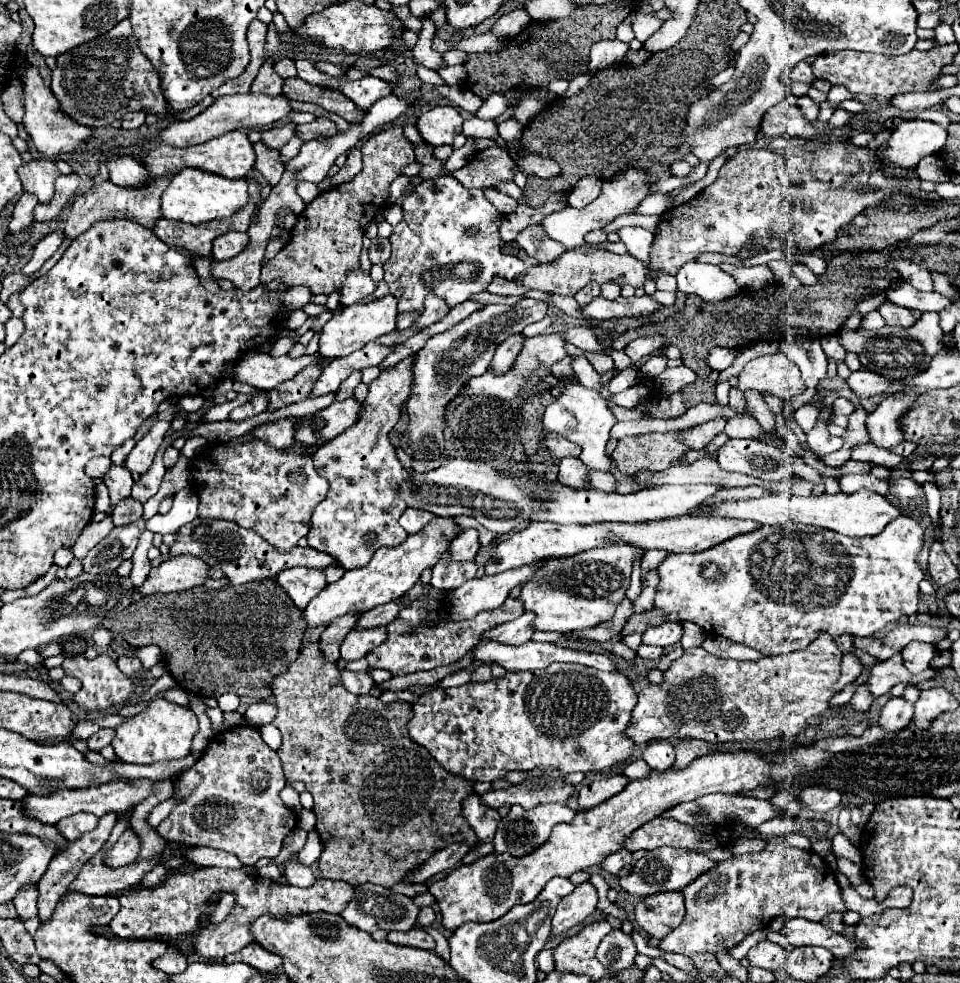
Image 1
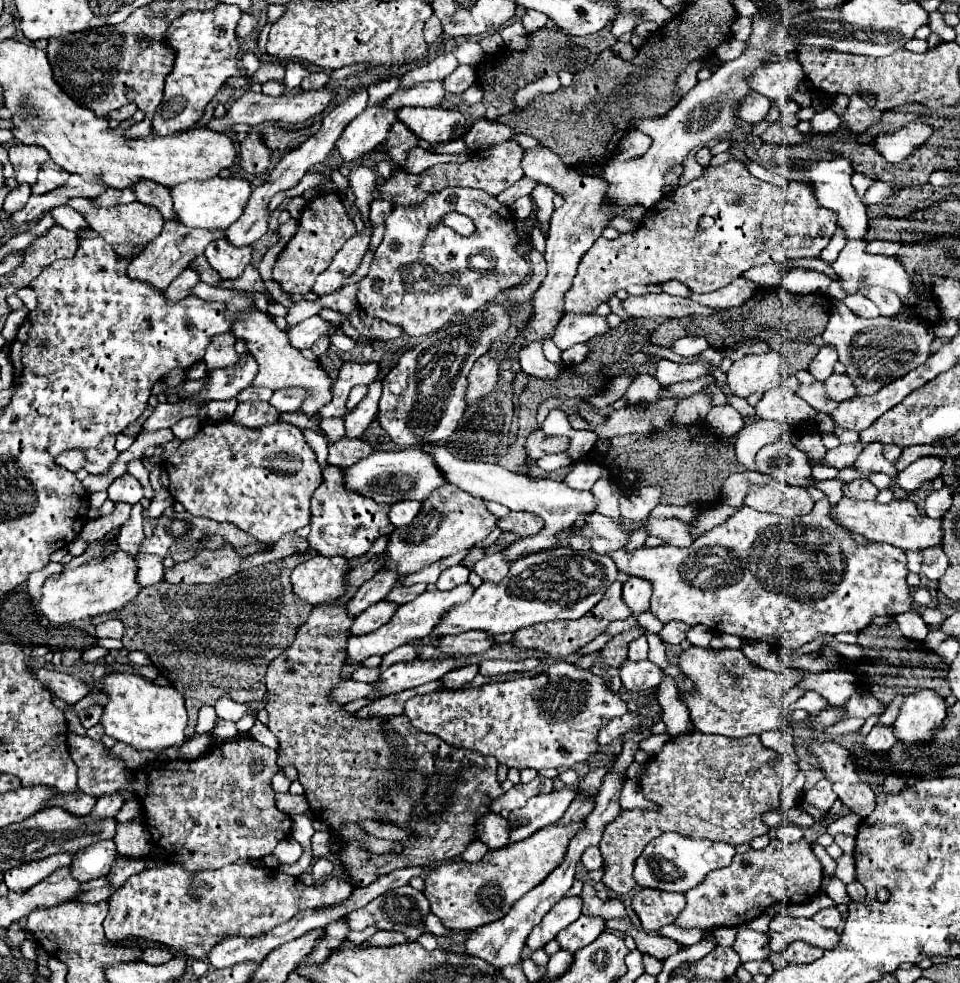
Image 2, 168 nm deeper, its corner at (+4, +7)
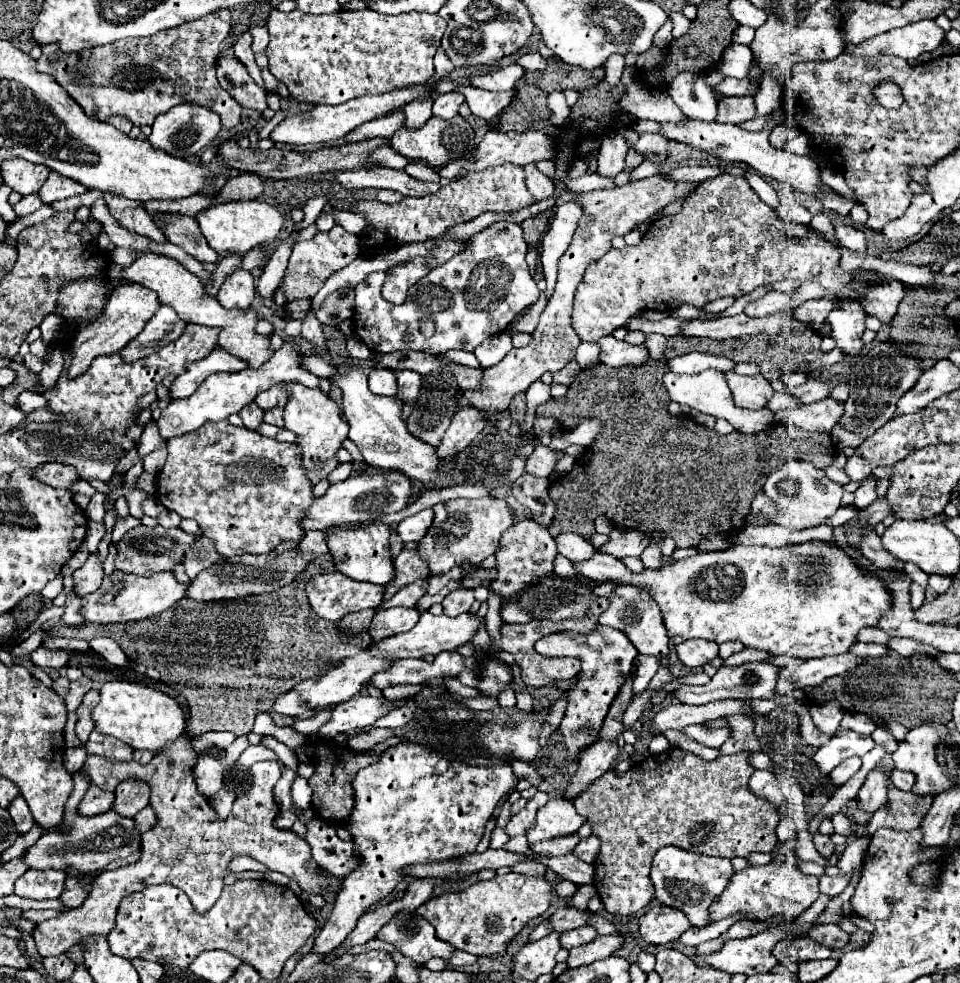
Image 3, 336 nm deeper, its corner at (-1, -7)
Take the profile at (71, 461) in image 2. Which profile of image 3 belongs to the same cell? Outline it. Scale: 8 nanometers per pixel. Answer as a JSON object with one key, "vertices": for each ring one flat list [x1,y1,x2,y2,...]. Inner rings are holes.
{"vertices":[[40,464,32,470,32,476,44,484,54,488,68,488,72,482,78,480,78,472,66,464]]}

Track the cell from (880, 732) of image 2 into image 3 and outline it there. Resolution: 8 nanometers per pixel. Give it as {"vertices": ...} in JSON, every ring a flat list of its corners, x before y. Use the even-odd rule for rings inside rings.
{"vertices":[[872,770,864,782,864,786,860,788,858,792,858,808,868,812,868,814,874,814,876,810,880,808,886,808,888,806,888,780,890,776,884,774,882,770]]}

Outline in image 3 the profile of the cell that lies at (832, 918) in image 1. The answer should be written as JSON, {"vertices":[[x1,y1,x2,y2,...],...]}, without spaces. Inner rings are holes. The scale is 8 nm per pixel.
{"vertices":[[820,924,818,928,810,928,808,938,830,950,844,948,850,942,850,936,838,924]]}

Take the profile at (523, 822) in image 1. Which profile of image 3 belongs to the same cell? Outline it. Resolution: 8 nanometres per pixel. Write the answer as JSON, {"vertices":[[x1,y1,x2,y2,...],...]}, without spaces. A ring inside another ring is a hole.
{"vertices":[[556,798,538,810,536,826,526,836,530,844,558,838,558,836,570,836,576,834,584,822,586,818,576,814,572,802]]}

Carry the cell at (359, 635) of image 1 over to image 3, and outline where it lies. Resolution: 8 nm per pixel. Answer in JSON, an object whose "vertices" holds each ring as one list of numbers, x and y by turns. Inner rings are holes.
{"vertices":[[390,608,374,614,370,624,372,640,382,640,386,636,394,636,398,632,408,632,418,622,420,612,416,608]]}

